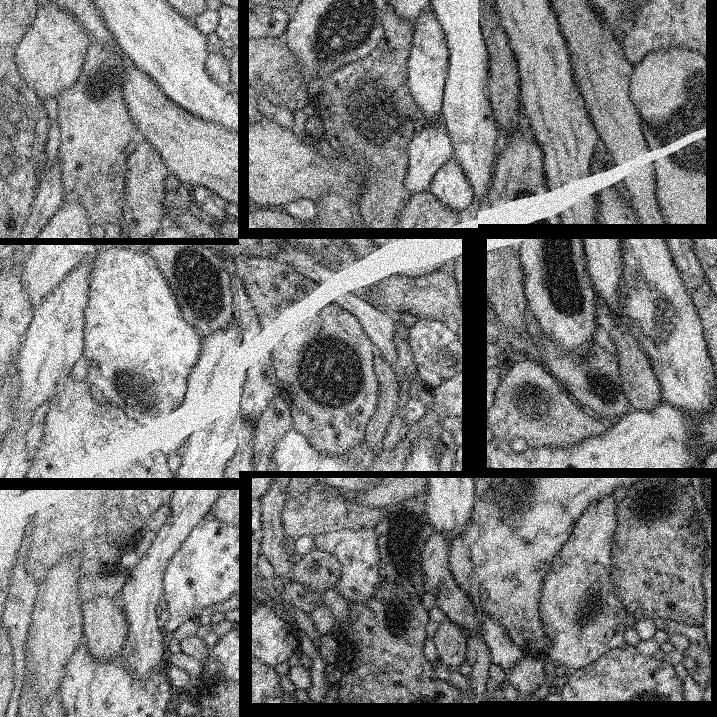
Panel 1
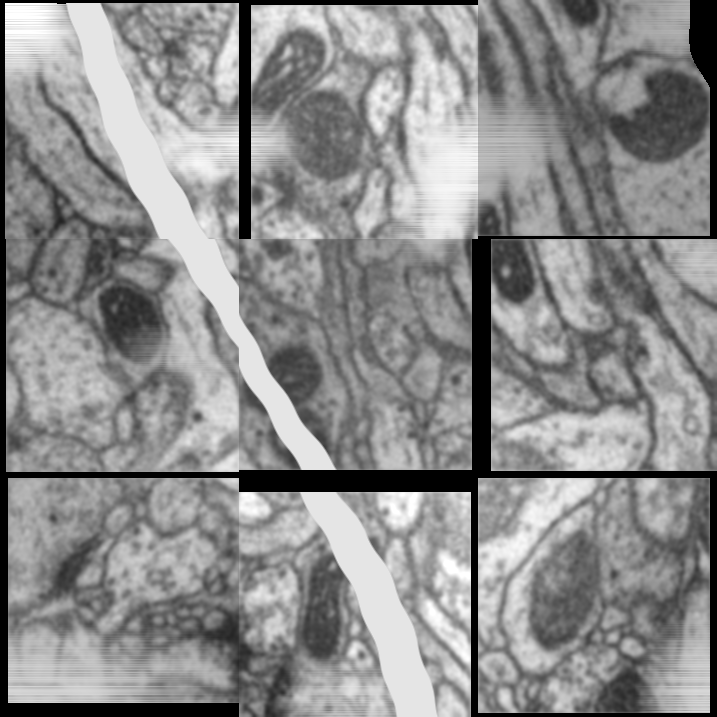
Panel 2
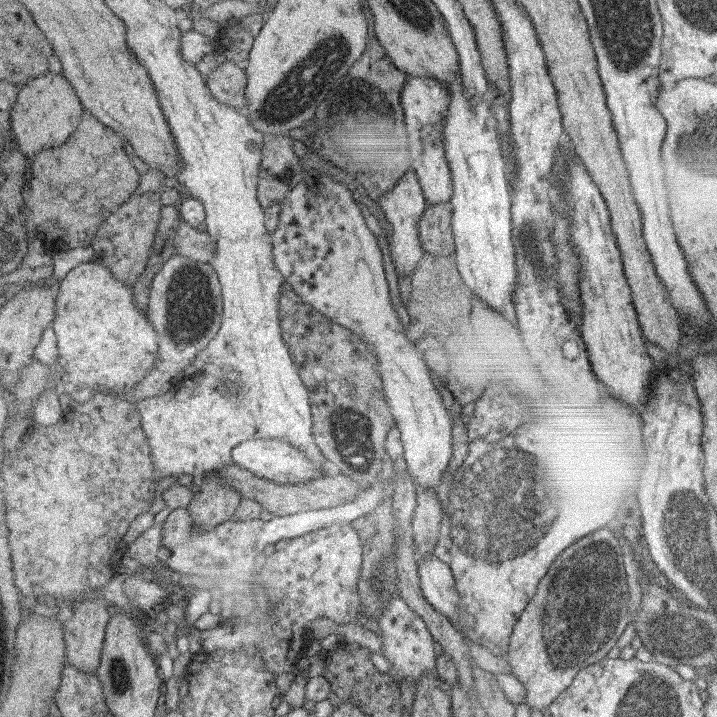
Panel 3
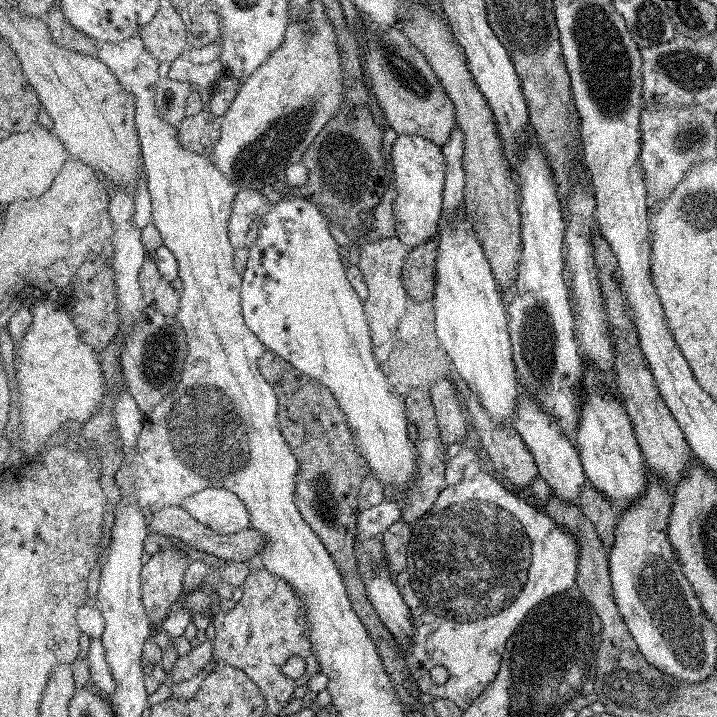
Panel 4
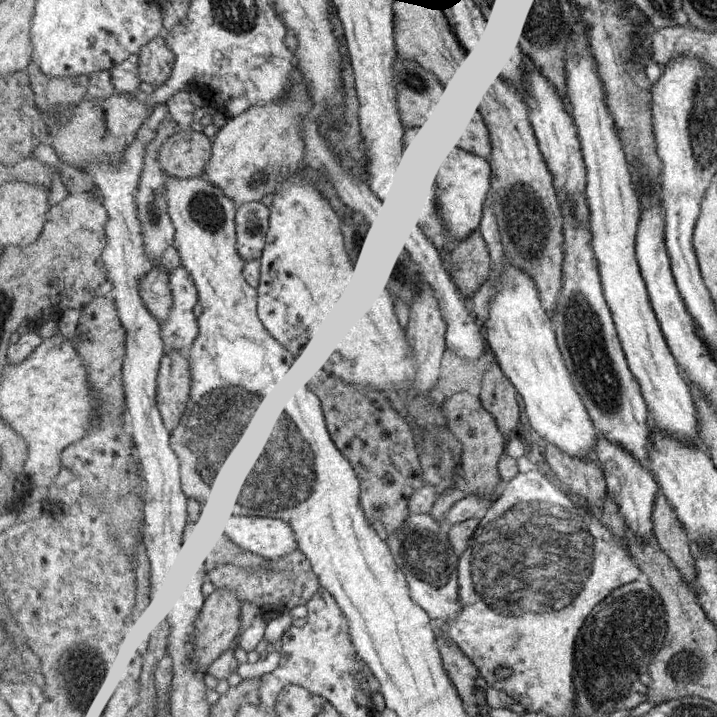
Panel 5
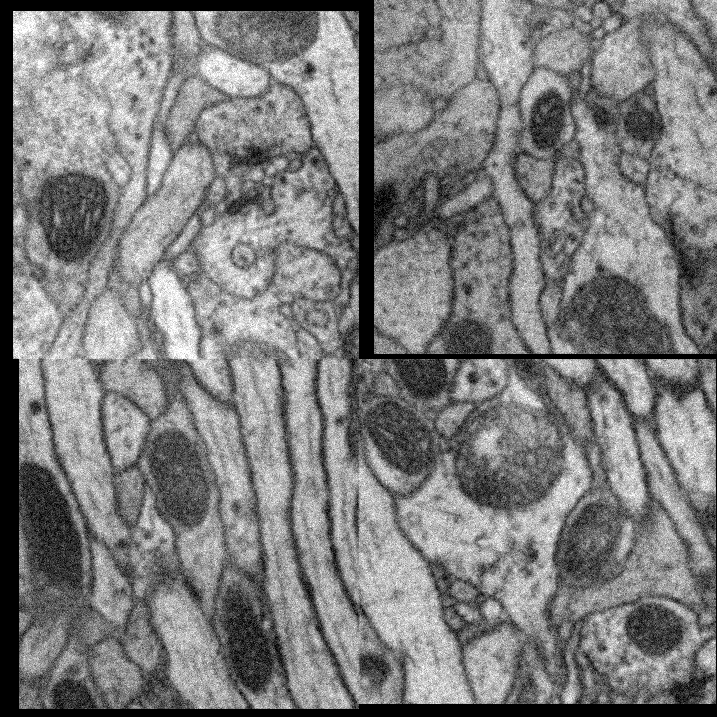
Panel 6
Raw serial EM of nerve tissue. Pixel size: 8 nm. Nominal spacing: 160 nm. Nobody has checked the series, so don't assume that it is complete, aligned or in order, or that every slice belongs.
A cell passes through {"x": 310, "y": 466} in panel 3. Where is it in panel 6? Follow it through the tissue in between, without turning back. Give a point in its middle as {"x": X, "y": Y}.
{"x": 236, "y": 78}

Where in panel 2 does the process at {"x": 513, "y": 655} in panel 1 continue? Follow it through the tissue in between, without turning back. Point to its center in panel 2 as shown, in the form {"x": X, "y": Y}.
{"x": 450, "y": 632}

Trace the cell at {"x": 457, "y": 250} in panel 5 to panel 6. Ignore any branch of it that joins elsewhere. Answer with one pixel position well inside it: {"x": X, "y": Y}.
{"x": 131, "y": 484}

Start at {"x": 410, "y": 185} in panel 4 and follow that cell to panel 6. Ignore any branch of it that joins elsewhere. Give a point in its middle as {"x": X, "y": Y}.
{"x": 126, "y": 426}

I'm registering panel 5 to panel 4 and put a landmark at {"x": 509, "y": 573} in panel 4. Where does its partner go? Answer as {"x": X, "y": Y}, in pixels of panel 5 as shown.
{"x": 579, "y": 566}

